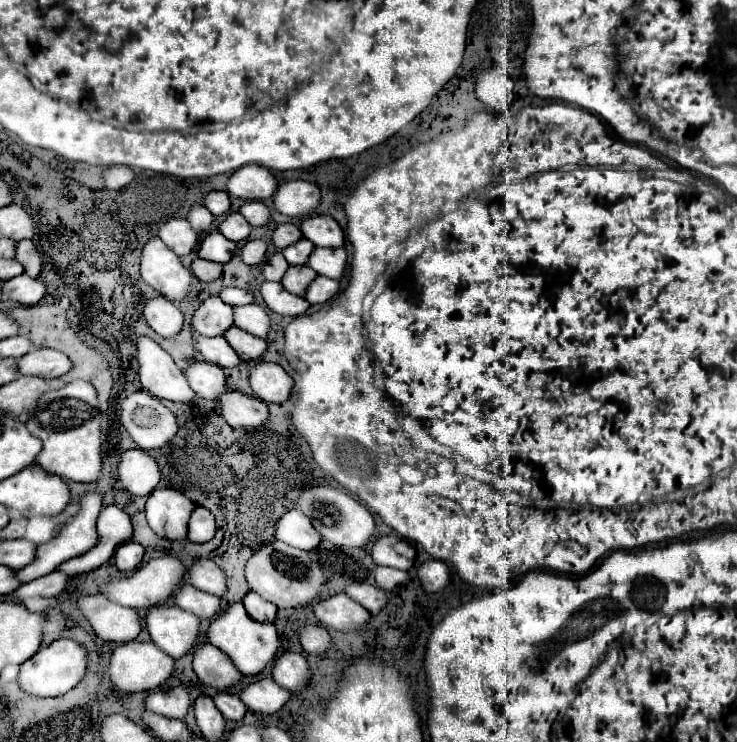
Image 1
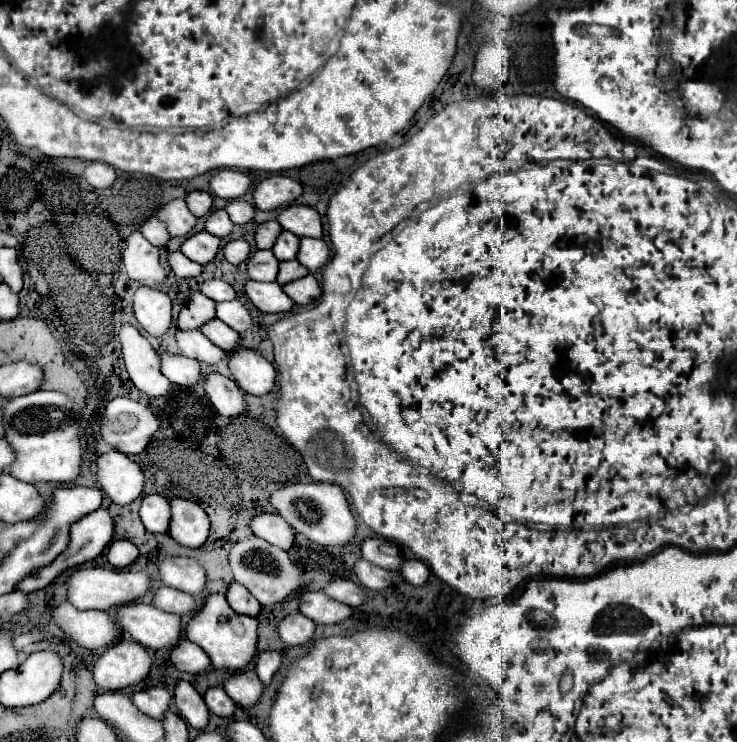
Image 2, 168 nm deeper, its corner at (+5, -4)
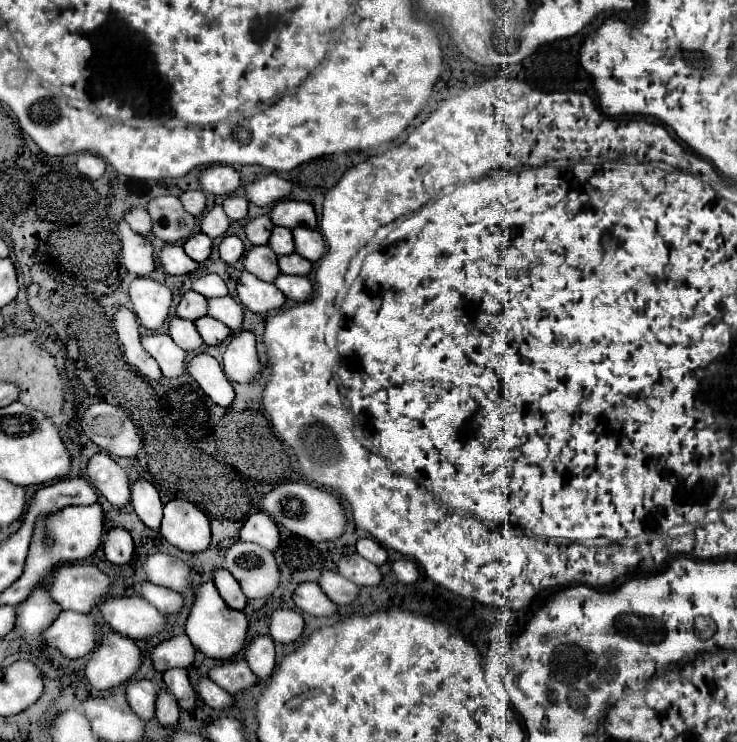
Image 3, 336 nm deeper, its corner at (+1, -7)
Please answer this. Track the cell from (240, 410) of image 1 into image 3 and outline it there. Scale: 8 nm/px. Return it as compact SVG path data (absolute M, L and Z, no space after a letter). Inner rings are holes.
M197 354L187 372L197 380L197 384L203 388L203 392L219 406L229 408L235 400L235 392L231 382L227 380L223 368L219 366L219 362L213 356L207 354Z

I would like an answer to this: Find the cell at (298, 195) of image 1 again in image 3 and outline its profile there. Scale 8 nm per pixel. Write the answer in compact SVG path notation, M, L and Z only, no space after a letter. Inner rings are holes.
M267 174L257 182L249 184L245 190L247 190L249 202L253 202L255 206L271 206L271 204L277 204L279 200L289 198L293 186L291 182L279 178L277 174Z

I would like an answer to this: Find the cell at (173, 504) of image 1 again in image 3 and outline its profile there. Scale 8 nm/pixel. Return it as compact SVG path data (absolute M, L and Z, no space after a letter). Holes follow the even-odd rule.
M137 480L133 484L131 504L137 516L143 520L143 524L147 524L151 530L159 528L163 518L163 502L153 484L149 484L147 480Z

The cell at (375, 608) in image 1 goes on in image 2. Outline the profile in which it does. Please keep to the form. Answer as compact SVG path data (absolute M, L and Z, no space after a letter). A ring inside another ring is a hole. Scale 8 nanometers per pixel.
M335 579L335 581L327 583L323 587L323 593L329 595L331 599L335 599L335 601L341 601L341 603L349 605L349 607L359 607L365 599L363 589L349 579Z

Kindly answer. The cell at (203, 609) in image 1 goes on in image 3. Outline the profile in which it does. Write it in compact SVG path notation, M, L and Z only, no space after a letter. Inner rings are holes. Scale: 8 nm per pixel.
M145 582L141 586L141 596L163 614L179 614L183 610L183 604L185 604L185 600L179 592L167 590L163 586L155 586L151 582Z

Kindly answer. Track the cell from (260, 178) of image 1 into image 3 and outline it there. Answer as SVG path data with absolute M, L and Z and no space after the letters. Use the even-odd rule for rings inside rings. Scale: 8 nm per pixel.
M213 165L200 171L199 182L205 192L215 196L229 196L241 186L241 176L231 166Z

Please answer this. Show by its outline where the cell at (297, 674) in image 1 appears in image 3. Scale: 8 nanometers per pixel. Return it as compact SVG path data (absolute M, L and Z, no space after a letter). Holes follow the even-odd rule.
M257 636L247 652L245 652L245 660L249 660L249 666L253 670L253 674L257 678L267 678L271 676L273 668L275 668L275 646L273 640L269 636Z

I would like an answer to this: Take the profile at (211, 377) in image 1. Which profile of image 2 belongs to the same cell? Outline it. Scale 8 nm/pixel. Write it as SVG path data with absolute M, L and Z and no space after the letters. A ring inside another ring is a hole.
M163 351L159 355L161 359L161 373L171 381L181 387L191 387L195 381L201 379L201 369L195 359L189 359L185 355L173 355Z

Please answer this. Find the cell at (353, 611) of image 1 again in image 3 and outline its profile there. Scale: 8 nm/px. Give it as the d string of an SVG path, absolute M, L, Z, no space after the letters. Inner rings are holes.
M315 582L299 584L293 594L293 602L297 604L299 610L311 616L331 616L337 610L337 606L331 604L331 600L327 600L325 592Z

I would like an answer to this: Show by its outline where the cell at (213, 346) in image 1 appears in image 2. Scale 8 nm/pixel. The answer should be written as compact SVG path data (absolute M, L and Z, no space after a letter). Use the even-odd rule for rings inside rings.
M199 329L189 331L175 331L175 341L179 345L179 351L191 359L215 365L217 361L225 359L225 351L221 351L217 345L213 345Z

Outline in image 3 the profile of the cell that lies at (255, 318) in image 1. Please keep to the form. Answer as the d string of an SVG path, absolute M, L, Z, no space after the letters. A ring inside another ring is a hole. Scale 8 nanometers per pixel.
M223 296L223 298L211 298L207 302L209 302L209 306L207 306L209 316L213 316L215 320L229 326L233 334L241 332L243 306L237 300L233 300L231 296Z

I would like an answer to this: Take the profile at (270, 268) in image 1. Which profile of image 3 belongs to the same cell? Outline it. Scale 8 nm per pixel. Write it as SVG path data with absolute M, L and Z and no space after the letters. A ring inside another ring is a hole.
M253 246L247 256L243 258L245 270L257 276L263 282L275 282L275 276L279 276L279 264L275 252L271 252L269 246Z

